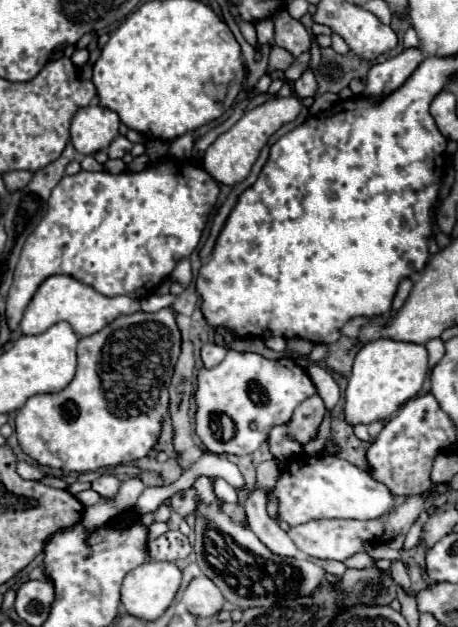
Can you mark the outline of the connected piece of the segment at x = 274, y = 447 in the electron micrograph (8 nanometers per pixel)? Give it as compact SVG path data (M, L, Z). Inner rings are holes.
M287 424L283 426L275 426L271 432L269 432L269 452L275 456L275 460L287 460L295 454L301 452L301 444L295 442L291 436L289 436L289 430L287 430Z

